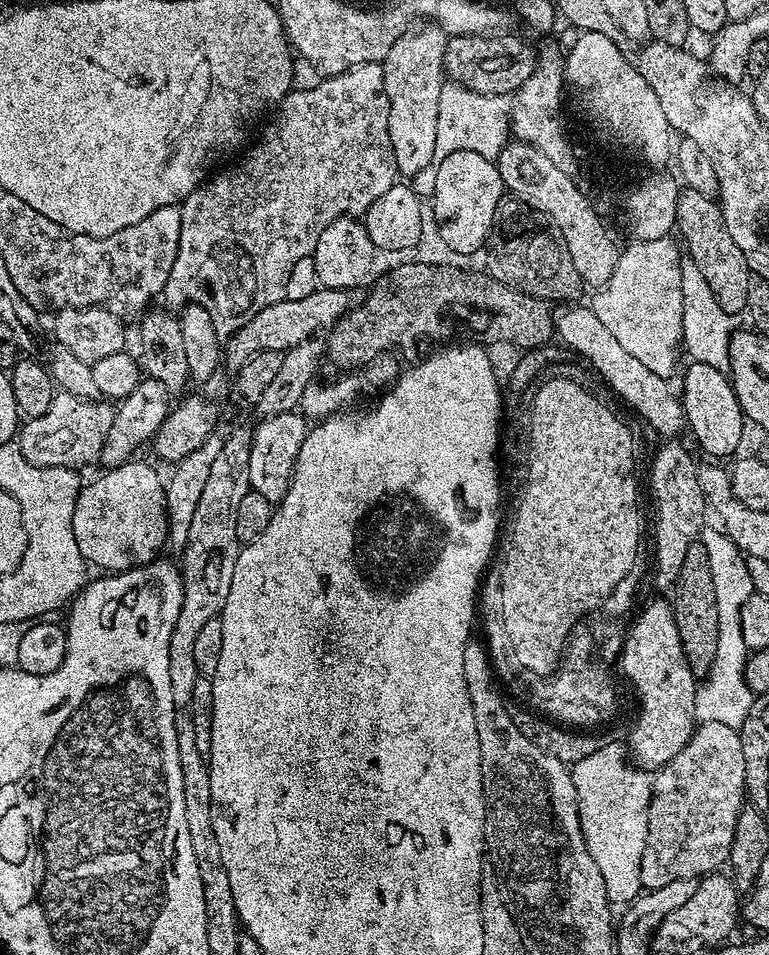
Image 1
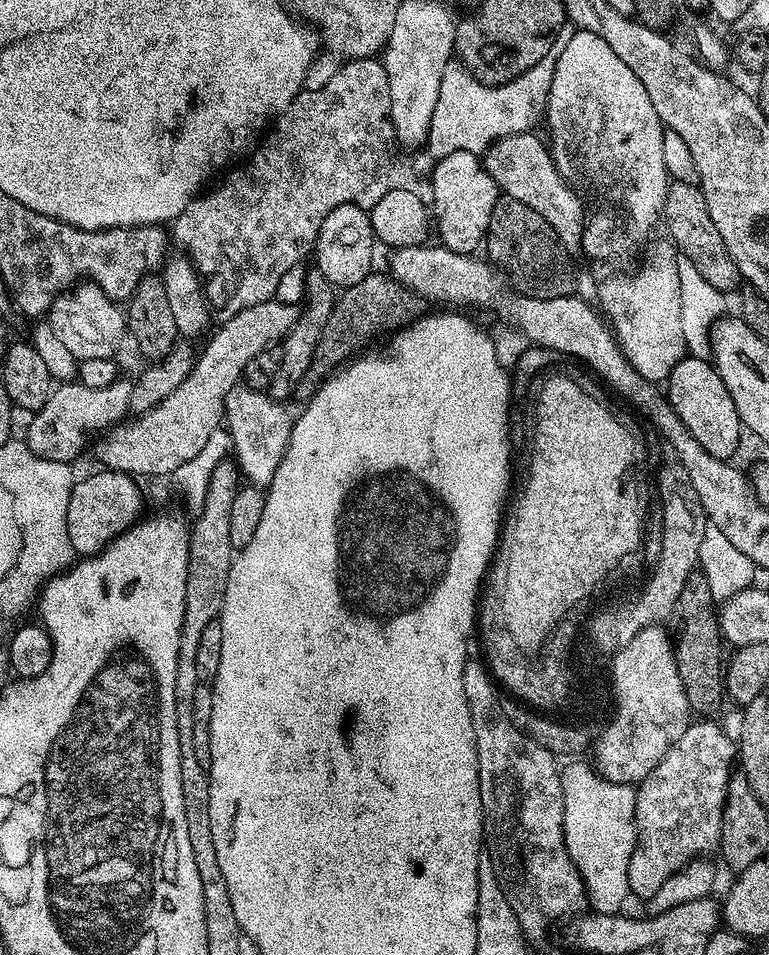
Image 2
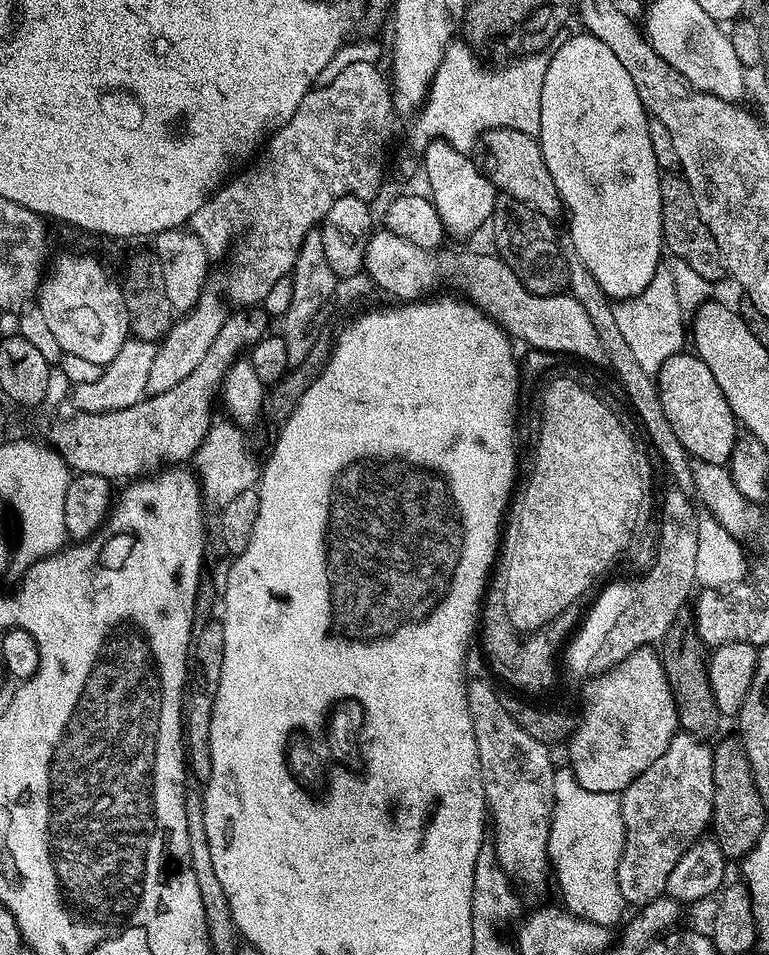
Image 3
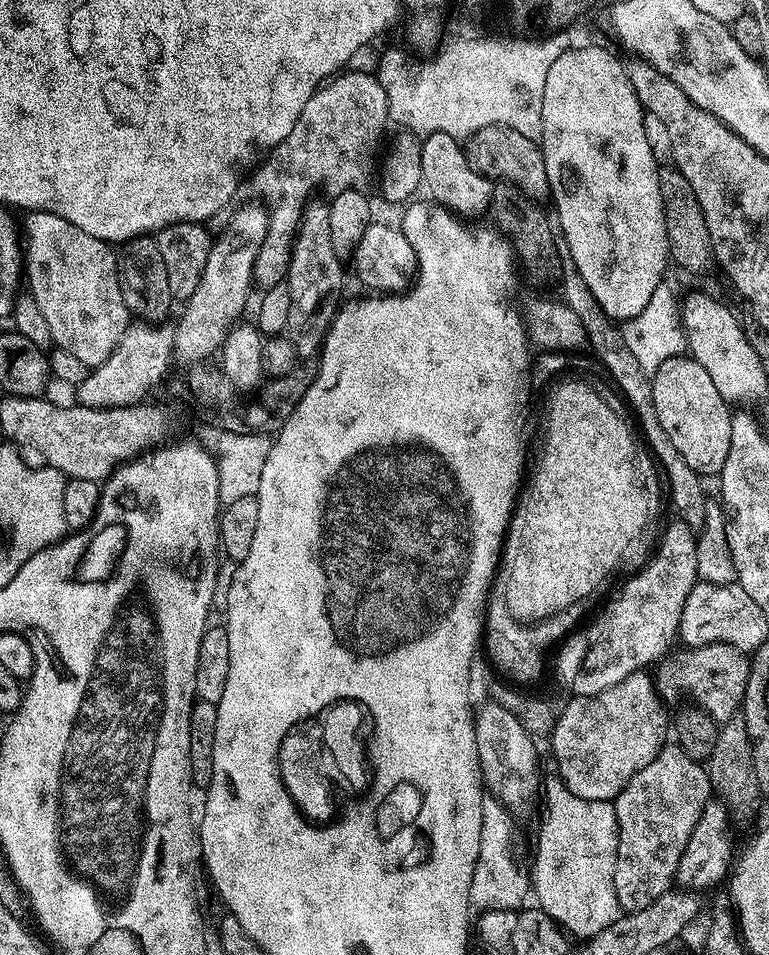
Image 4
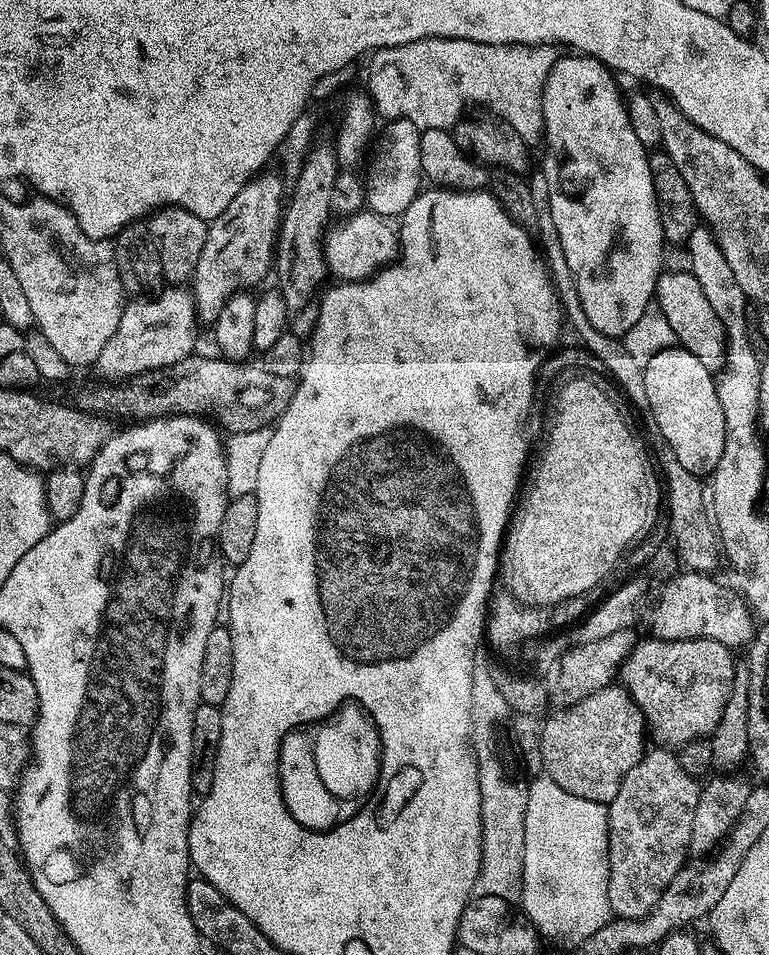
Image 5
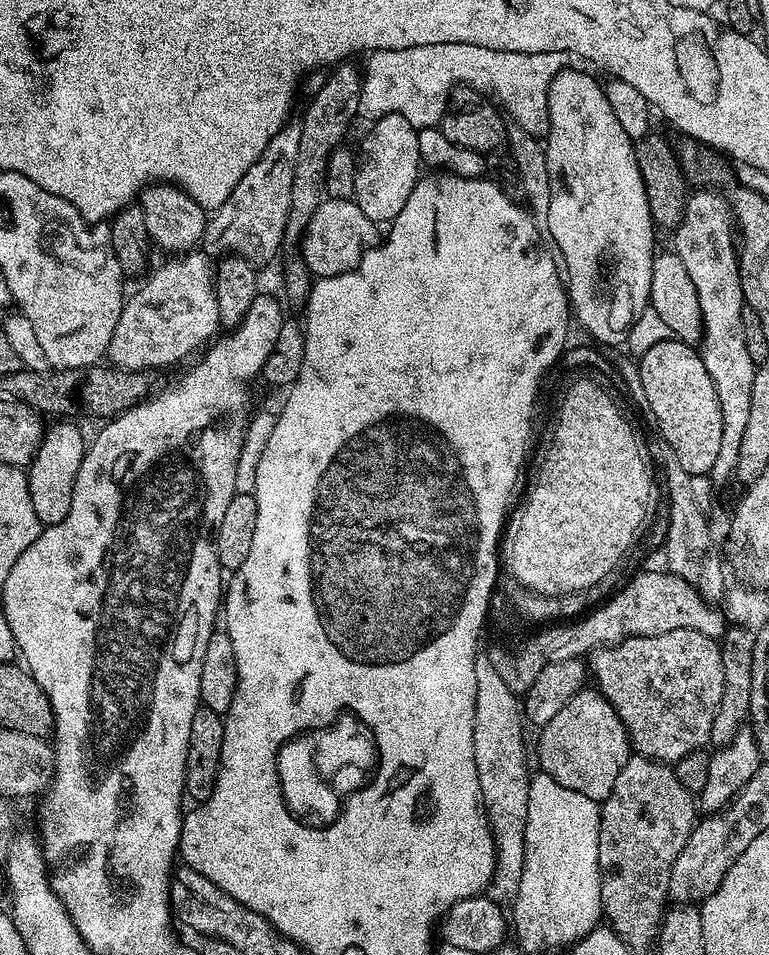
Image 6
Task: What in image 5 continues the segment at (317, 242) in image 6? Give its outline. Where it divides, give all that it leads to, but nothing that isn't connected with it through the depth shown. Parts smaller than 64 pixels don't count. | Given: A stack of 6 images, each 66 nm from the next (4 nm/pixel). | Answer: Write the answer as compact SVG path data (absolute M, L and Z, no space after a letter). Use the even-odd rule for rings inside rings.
M367 210L345 215L341 224L333 223L324 234L324 261L337 281L366 280L398 256L398 232L383 216Z

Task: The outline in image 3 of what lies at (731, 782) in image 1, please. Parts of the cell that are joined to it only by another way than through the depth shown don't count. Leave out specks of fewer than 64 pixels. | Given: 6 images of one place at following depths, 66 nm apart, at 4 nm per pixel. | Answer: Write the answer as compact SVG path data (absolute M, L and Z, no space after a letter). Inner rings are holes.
M692 734L673 736L666 751L619 797L624 849L616 882L625 905L643 906L661 899L674 862L712 823L712 748L700 740Z

